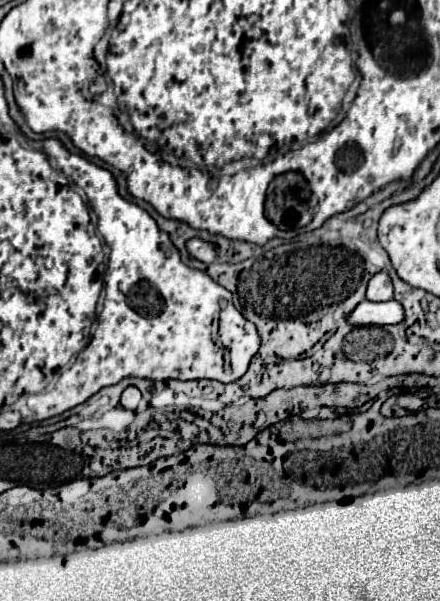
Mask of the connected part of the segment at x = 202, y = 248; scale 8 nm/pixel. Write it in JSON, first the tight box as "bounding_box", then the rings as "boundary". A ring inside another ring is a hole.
{"bounding_box":[185,238,217,264],"boundary":[[[191,238],[191,240],[185,242],[185,246],[187,246],[189,256],[195,258],[195,260],[201,260],[201,262],[205,262],[205,264],[209,264],[209,262],[215,260],[215,254],[217,254],[217,252],[215,252],[215,246],[203,242],[201,238]]]}

